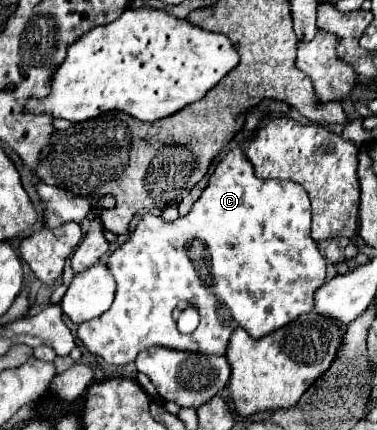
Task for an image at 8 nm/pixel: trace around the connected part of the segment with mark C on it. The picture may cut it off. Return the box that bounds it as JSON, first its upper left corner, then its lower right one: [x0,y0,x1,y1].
[78,148,326,366]

